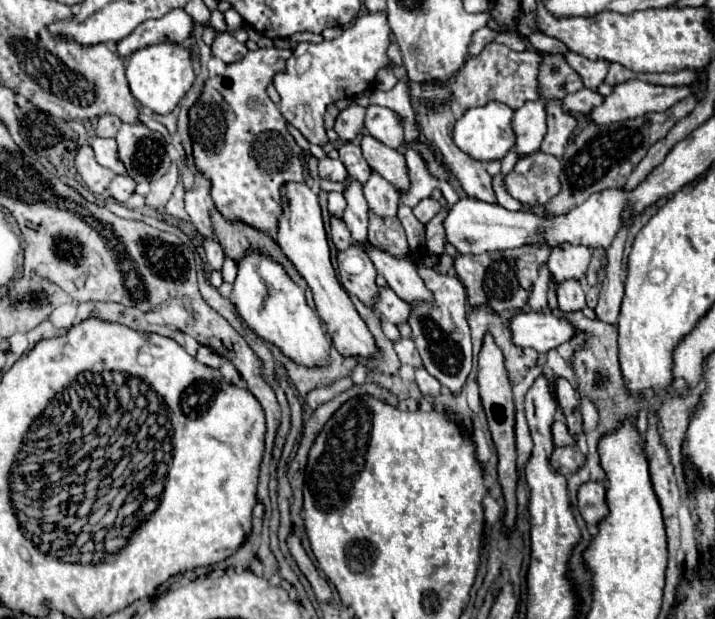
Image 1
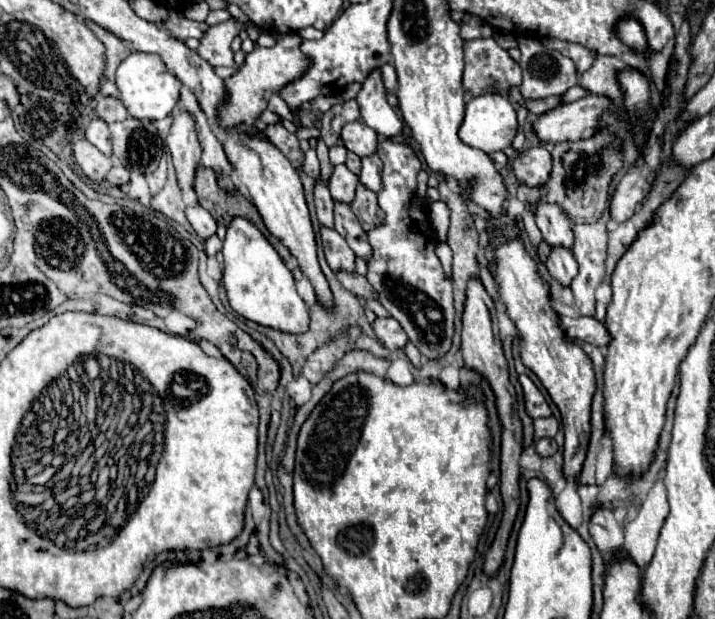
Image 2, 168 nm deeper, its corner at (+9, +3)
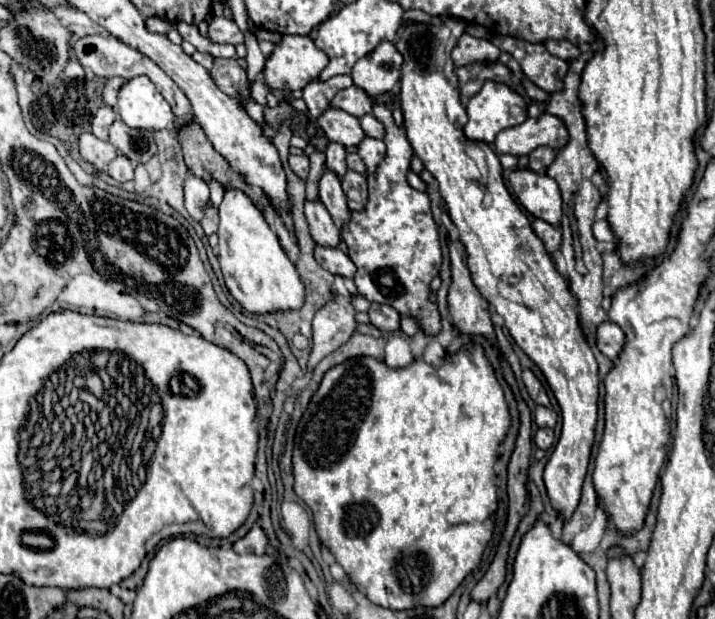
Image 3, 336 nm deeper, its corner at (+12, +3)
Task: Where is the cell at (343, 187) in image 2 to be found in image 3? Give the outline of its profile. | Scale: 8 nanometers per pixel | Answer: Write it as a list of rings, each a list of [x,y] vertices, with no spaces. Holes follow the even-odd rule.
[[[328,143],[328,147],[326,147],[326,165],[328,165],[330,171],[334,171],[338,175],[338,179],[342,179],[348,171],[344,157],[346,157],[346,149],[340,143]]]

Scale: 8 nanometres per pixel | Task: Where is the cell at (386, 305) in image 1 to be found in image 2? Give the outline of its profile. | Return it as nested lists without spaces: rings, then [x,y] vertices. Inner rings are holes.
[[[337,271],[337,281],[351,293],[355,293],[357,297],[363,297],[363,299],[377,299],[377,293],[371,289],[371,285],[367,283],[367,277],[365,275],[359,275],[359,273],[349,273],[349,271]]]

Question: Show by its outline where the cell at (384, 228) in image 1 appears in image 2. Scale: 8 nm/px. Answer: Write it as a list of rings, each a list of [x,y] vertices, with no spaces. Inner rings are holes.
[[[363,183],[357,185],[355,199],[351,201],[351,209],[357,215],[357,219],[365,231],[381,225],[381,221],[383,221],[383,211],[377,205],[377,195],[373,191],[369,191],[367,187],[363,187]]]

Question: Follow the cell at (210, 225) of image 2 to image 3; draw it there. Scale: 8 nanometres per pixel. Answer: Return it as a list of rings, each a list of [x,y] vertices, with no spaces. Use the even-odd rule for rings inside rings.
[[[188,175],[186,183],[184,183],[184,205],[186,211],[190,213],[190,217],[194,217],[196,221],[202,221],[206,205],[208,205],[208,185],[202,179],[196,179],[194,175]]]

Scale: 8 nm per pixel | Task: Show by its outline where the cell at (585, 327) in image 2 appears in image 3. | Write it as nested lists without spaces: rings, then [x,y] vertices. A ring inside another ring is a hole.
[[[604,321],[596,327],[596,345],[606,357],[616,361],[618,353],[622,351],[622,345],[624,345],[624,331],[618,325]]]

